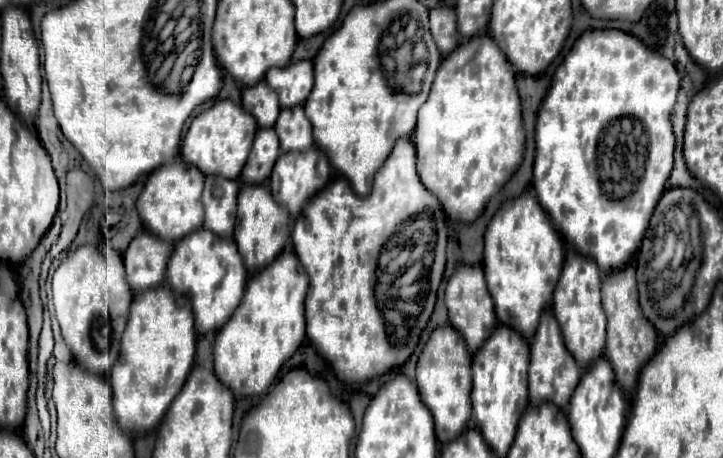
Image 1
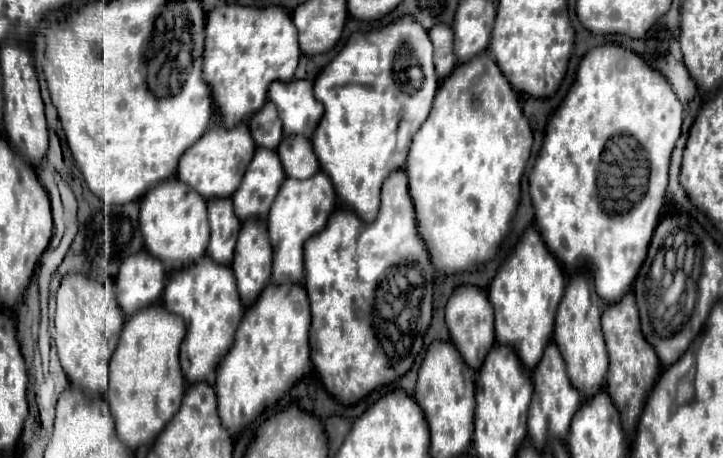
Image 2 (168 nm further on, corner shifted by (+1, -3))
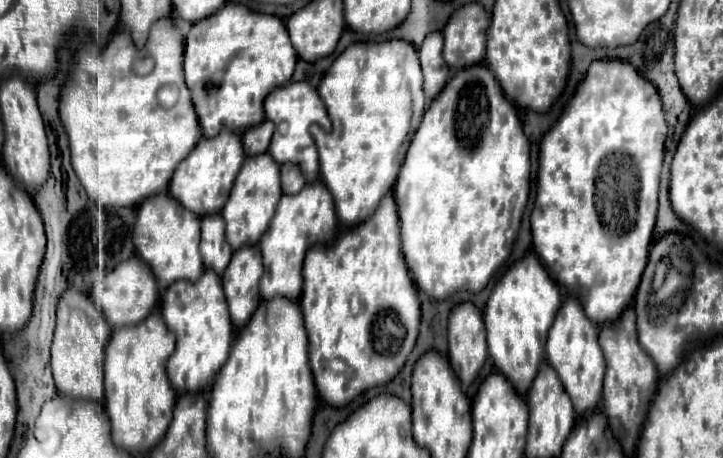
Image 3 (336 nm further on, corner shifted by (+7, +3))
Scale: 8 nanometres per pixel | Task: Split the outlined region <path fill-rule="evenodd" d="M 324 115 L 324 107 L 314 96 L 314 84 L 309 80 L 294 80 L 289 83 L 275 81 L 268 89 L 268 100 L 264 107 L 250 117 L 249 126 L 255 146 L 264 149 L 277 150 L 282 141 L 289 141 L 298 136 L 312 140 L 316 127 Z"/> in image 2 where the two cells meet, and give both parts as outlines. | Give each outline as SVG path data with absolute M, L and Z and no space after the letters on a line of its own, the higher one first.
M275 81L269 86L268 100L275 104L280 122L283 122L284 141L298 136L312 140L324 115L323 104L315 99L312 81Z
M267 100L264 107L247 120L246 125L249 126L256 148L277 150L280 143L284 141L283 122L280 122L275 104L270 100Z

